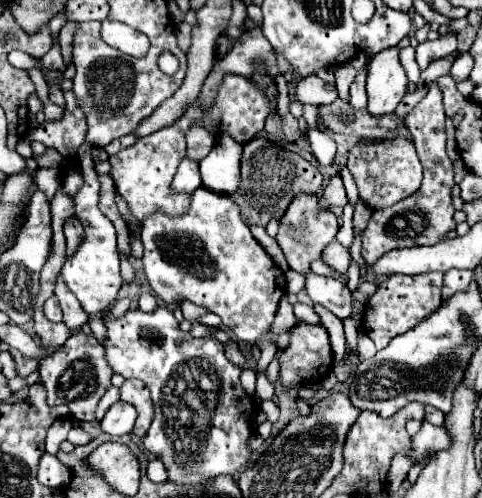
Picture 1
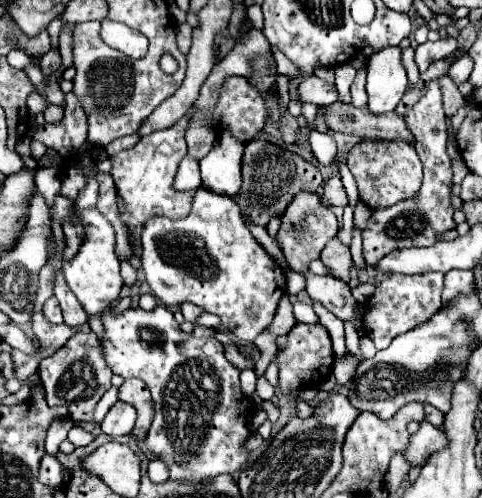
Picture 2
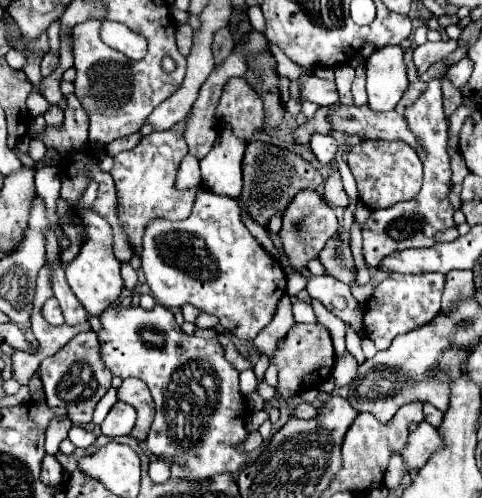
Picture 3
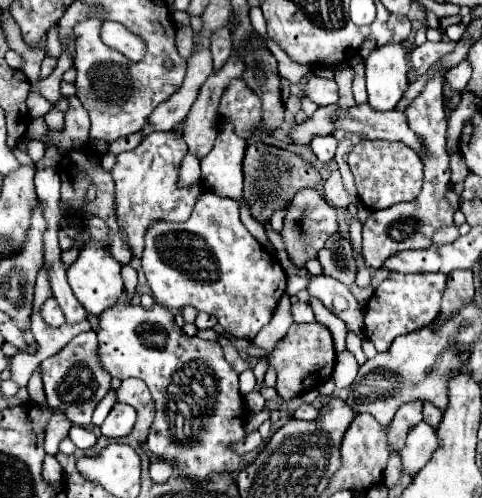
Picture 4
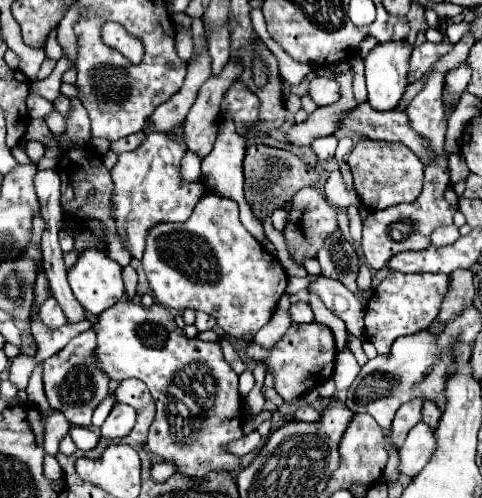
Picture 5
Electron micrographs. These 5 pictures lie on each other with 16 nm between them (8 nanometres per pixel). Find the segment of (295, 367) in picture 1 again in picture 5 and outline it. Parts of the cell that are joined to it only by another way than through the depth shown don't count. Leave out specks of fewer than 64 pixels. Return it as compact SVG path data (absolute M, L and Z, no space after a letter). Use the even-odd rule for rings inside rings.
M312 322L312 324L292 324L288 332L276 342L276 346L268 352L254 342L248 346L248 356L254 360L264 360L268 368L276 374L274 390L284 398L284 402L292 402L298 396L314 390L316 386L322 386L326 380L332 378L334 372L334 360L336 360L336 346L334 336L324 324Z

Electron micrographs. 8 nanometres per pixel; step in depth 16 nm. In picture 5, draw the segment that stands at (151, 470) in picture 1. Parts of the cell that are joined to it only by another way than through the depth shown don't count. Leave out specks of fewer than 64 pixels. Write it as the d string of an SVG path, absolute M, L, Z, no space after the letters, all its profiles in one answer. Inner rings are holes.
M156 462L156 464L152 464L152 478L156 482L168 480L172 474L174 474L174 468L168 462Z

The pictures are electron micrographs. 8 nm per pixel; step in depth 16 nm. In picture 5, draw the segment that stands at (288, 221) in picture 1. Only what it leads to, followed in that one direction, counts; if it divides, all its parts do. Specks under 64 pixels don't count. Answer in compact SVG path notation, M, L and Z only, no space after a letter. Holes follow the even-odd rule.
M302 188L302 190L292 198L292 208L290 208L290 212L288 212L286 226L284 226L284 230L282 230L292 260L302 266L304 260L316 258L318 250L324 246L326 238L328 238L336 228L338 228L336 210L326 202L326 198L324 198L316 188Z

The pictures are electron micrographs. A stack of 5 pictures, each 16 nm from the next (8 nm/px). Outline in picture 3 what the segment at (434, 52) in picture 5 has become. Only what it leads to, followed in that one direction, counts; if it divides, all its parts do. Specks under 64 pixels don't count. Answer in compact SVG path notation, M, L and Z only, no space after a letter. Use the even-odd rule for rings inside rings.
M442 38L438 42L424 42L422 46L418 46L414 50L414 64L418 68L418 74L426 72L430 64L452 54L456 50L456 46L458 46L458 42L452 38Z

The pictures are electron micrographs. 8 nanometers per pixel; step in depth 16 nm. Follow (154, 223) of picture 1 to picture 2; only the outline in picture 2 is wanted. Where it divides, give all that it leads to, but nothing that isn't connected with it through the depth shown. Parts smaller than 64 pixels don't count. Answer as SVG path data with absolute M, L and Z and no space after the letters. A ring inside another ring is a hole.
M198 188L192 198L190 214L180 220L170 220L166 216L152 216L142 230L142 268L154 296L166 306L180 306L182 302L192 302L206 312L220 316L222 326L232 330L240 340L254 342L274 320L280 298L286 292L286 278L280 266L264 252L264 248L248 232L244 220L240 220L238 204L206 188Z

